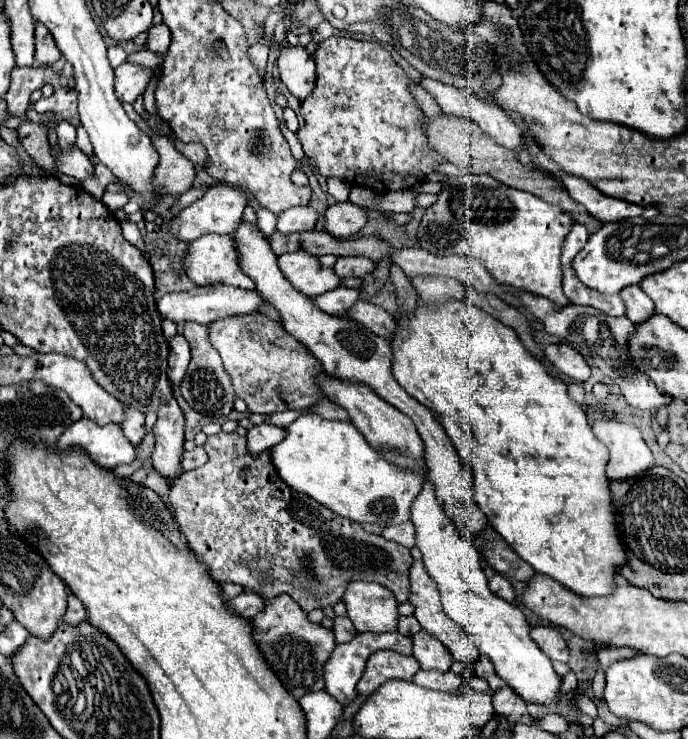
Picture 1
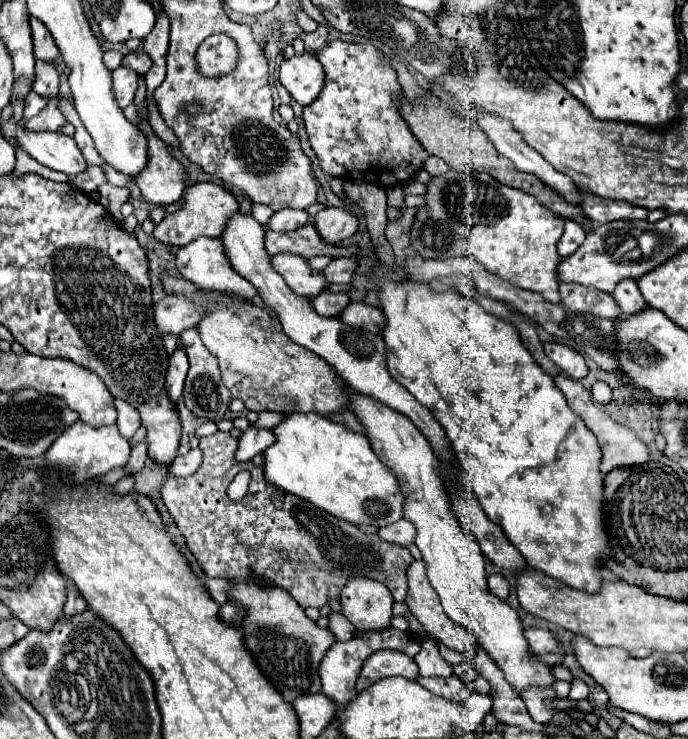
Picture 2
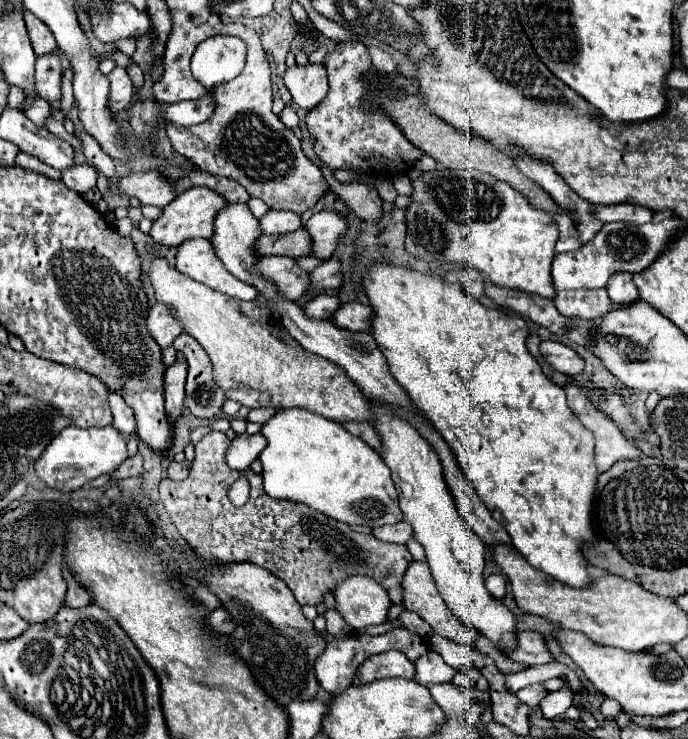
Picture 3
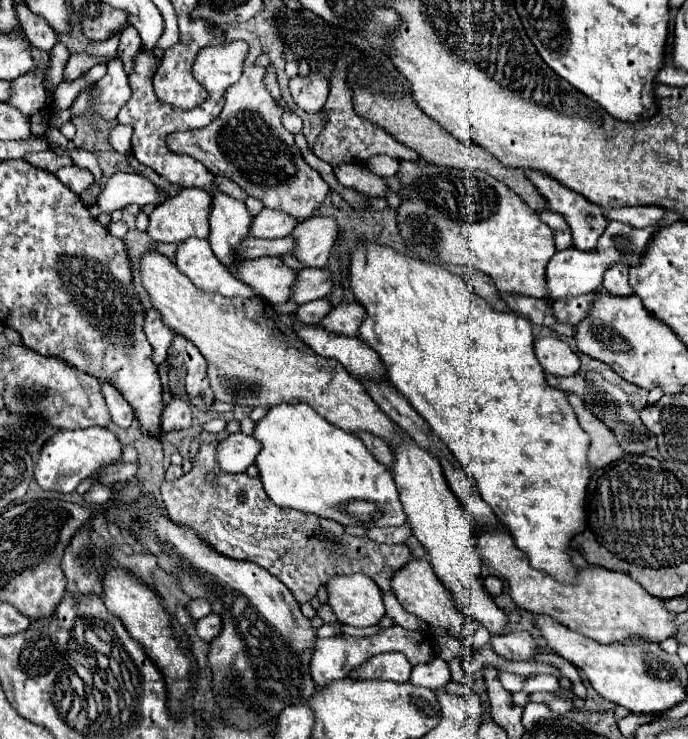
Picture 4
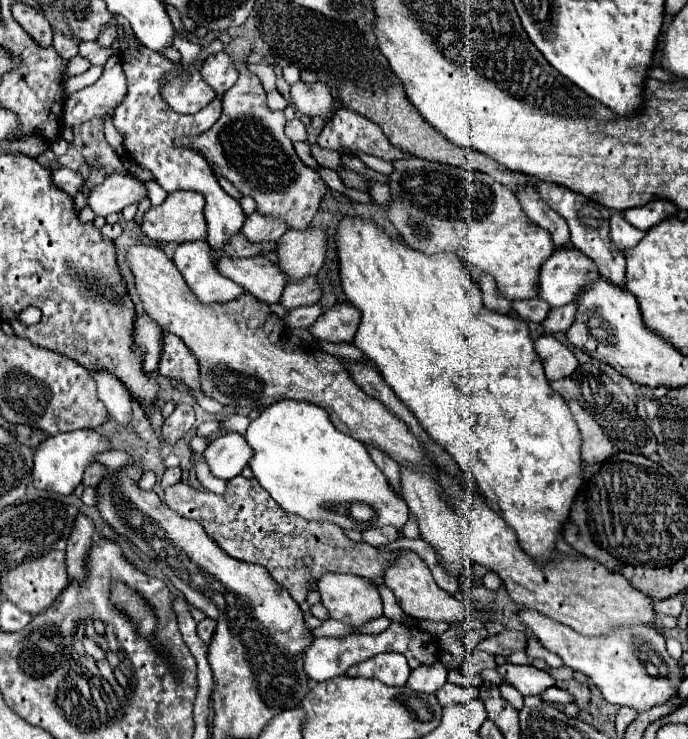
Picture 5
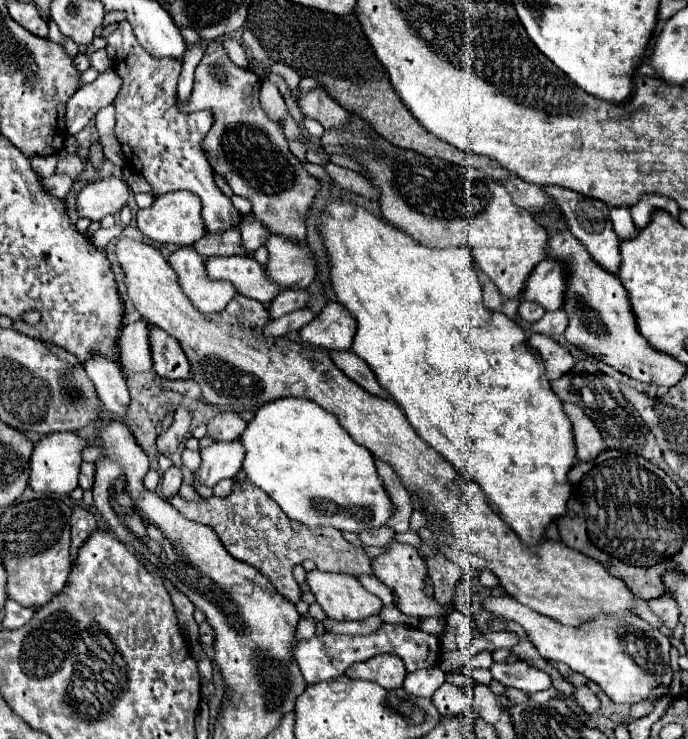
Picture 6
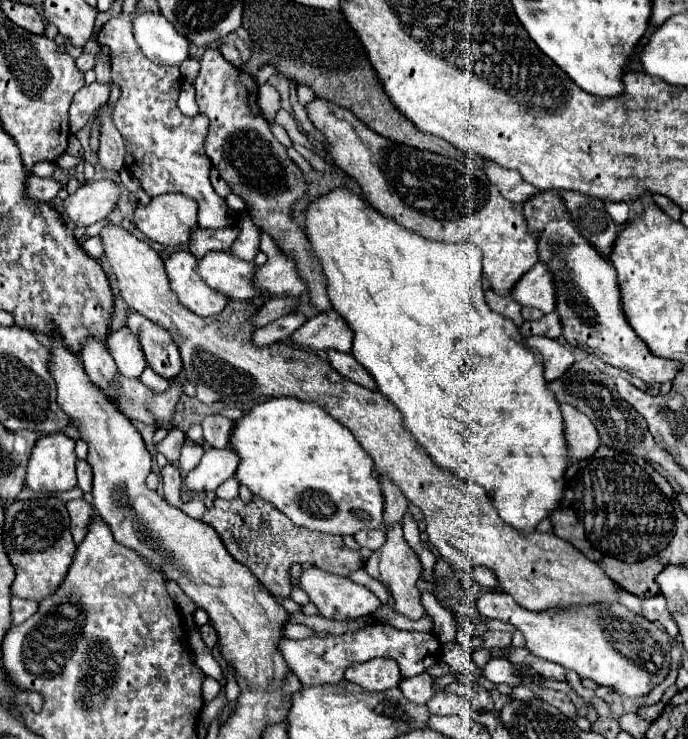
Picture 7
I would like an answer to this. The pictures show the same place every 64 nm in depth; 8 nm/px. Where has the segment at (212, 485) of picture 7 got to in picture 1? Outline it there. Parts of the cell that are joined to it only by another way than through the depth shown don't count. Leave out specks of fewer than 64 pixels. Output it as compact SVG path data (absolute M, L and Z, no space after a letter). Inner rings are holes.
M260 424L248 430L248 452L252 454L260 454L264 450L270 450L272 446L276 446L278 442L282 442L286 438L286 428L280 426L272 426L272 424Z

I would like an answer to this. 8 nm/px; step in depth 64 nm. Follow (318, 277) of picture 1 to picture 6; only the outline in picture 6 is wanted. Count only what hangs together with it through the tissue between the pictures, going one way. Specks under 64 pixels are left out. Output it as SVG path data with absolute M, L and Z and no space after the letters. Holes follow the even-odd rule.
M214 256L206 260L206 270L210 278L230 280L238 294L256 298L264 304L270 304L280 294L280 286L268 280L264 266L258 264L252 256Z

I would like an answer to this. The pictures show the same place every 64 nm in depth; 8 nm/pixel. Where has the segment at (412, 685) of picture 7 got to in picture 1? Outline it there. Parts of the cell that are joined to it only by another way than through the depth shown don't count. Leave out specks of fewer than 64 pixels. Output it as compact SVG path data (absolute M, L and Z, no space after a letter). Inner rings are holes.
M420 630L412 636L412 650L414 658L420 662L422 668L436 668L440 672L446 672L454 662L450 652L442 646L442 642L426 630Z

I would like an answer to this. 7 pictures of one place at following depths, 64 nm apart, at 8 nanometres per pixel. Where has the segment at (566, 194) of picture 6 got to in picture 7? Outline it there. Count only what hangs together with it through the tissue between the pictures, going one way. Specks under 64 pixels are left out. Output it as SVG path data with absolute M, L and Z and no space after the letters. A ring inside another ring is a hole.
M558 190L568 208L572 222L576 224L578 232L604 256L610 258L614 240L618 236L614 220L608 216L604 202L592 196L584 196L572 190Z

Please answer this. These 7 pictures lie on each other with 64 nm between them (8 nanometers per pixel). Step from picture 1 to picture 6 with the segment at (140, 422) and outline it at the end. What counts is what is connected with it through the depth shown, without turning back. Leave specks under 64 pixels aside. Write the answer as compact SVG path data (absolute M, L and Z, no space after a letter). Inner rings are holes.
M94 356L88 362L84 362L84 368L88 372L88 378L96 386L104 410L110 412L116 420L124 420L128 414L130 394L128 394L126 378L120 372L118 364L104 356Z

